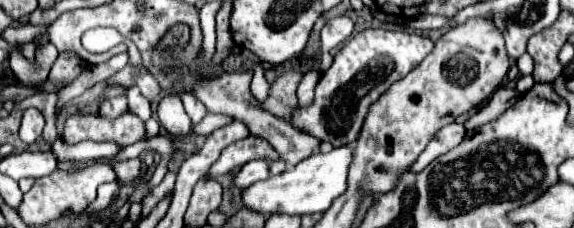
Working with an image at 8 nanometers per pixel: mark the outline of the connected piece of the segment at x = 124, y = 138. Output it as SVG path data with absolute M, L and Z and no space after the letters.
M126 110L118 120L110 122L92 114L72 114L64 122L64 134L62 140L66 144L78 144L82 140L94 140L94 142L116 142L118 148L126 148L128 144L134 144L138 140L146 138L144 122Z

